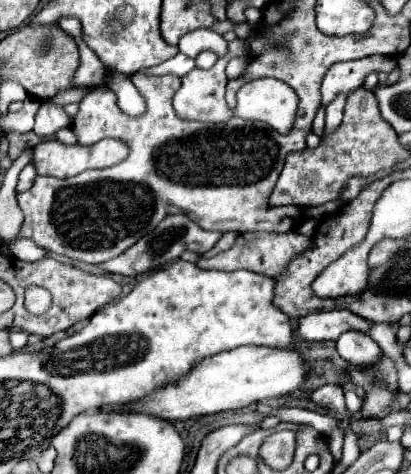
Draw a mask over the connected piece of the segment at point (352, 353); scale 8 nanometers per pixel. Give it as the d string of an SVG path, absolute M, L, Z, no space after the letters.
M344 332L336 342L338 354L352 366L372 366L382 358L380 346L362 332Z

